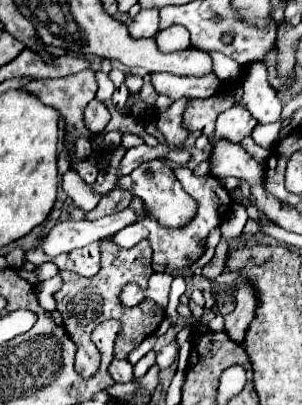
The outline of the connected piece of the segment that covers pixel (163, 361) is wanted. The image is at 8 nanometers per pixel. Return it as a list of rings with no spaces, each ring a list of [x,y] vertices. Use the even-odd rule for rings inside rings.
[[[171,341],[171,343],[169,343],[167,347],[163,347],[163,351],[157,355],[157,365],[159,365],[161,369],[167,369],[169,365],[175,363],[177,355],[179,355],[179,345],[177,345],[177,341]]]

